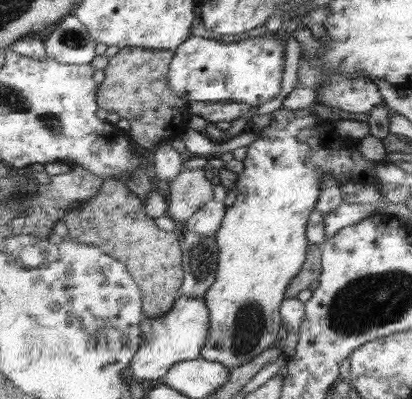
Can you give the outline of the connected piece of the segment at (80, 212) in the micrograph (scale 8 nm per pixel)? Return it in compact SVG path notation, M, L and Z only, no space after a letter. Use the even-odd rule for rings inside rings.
M124 181L103 182L97 194L81 202L76 211L70 209L63 217L68 237L75 243L97 243L99 249L115 259L123 259L135 275L135 283L143 286L145 297L143 312L147 318L160 317L169 312L179 297L179 287L183 287L183 267L181 267L181 237L171 231L163 231L155 219L145 215L145 203L138 199ZM171 267L171 269L167 269Z

